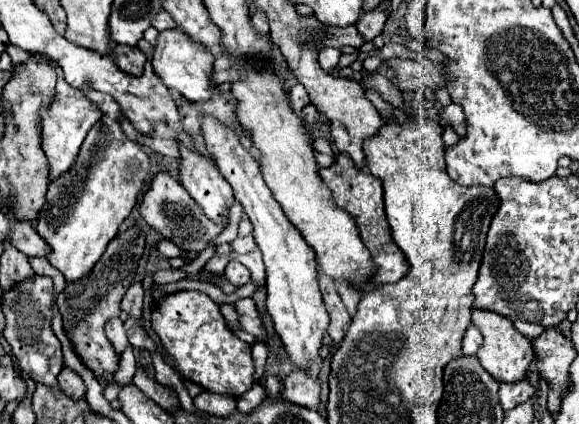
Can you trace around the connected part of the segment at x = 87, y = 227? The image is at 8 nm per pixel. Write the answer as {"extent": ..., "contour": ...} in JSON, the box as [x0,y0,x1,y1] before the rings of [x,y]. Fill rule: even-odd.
{"extent":[36,85,152,281],"contour":[[[86,85],[82,93],[102,109],[102,119],[84,139],[74,169],[70,169],[62,181],[50,183],[46,205],[36,225],[36,231],[52,247],[48,261],[64,273],[66,281],[76,281],[90,273],[108,243],[116,237],[120,223],[138,203],[146,183],[152,179],[152,161],[142,145],[122,131],[120,119],[124,119],[124,115],[114,97],[94,91],[90,85]]]}

